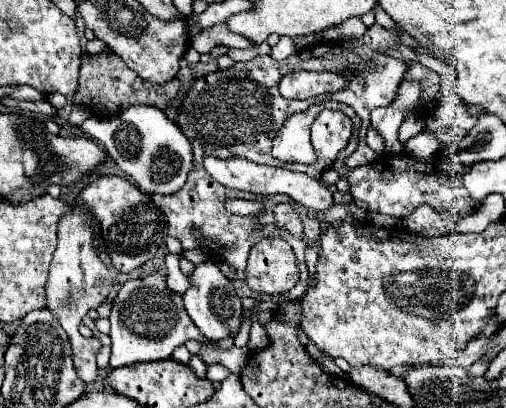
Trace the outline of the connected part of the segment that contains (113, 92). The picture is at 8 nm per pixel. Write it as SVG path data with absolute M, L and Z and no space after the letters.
M103 51L97 57L85 55L81 59L79 89L73 95L73 105L87 107L87 111L97 119L117 117L117 113L123 113L125 109L129 109L133 105L141 105L141 103L147 103L147 105L153 105L153 107L159 107L159 109L167 109L171 105L171 101L177 97L179 85L181 85L179 79L173 79L173 81L169 81L165 85L149 83L149 81L137 77L137 73L133 73L133 69L129 69L121 61L121 57L117 57L115 53Z

